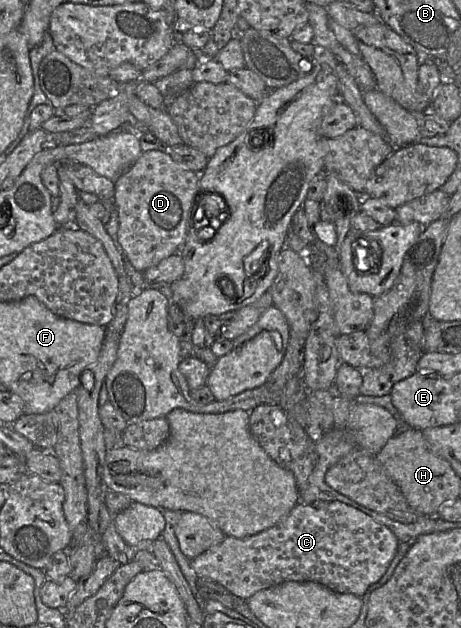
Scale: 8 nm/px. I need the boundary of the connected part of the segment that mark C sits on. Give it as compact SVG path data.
M324 501L313 502L312 504L296 504L288 515L279 523L252 536L246 538L225 536L222 542L191 559L190 565L199 577L205 577L216 581L224 586L230 594L236 595L243 599L248 599L257 591L278 585L284 581L313 581L338 593L349 593L362 597L371 584L376 583L381 579L394 558L397 548L397 537L385 525L376 522L371 516L351 505L340 501Z

